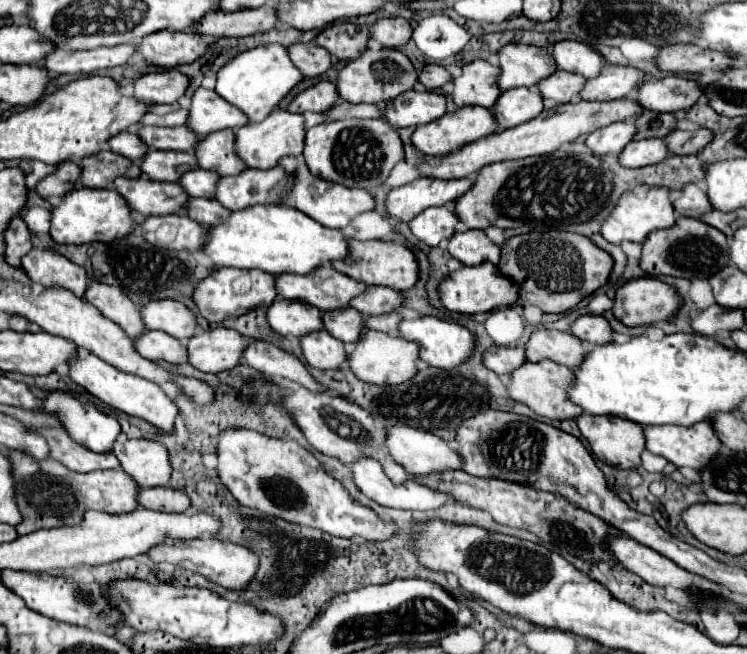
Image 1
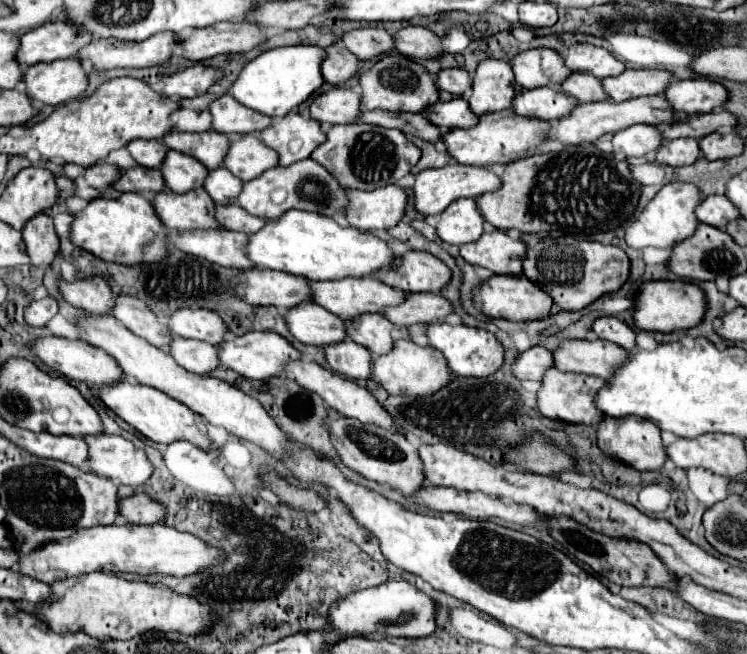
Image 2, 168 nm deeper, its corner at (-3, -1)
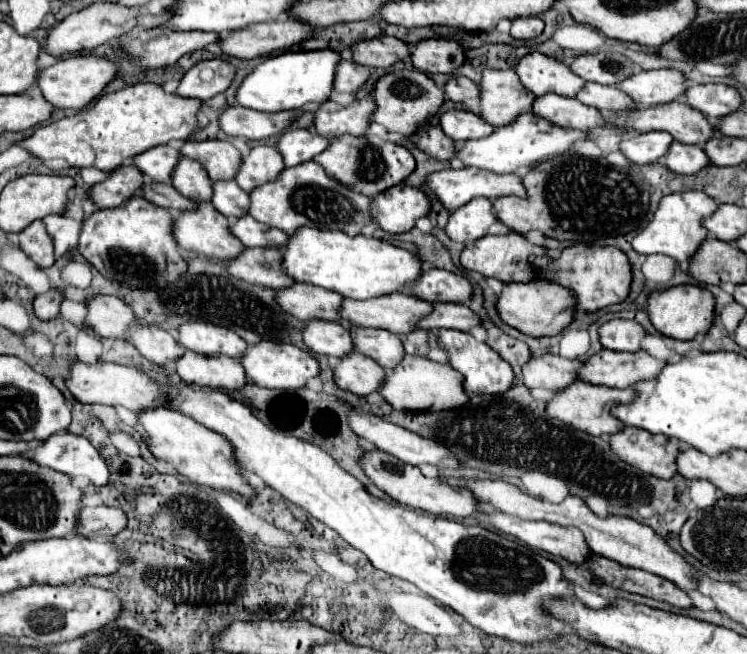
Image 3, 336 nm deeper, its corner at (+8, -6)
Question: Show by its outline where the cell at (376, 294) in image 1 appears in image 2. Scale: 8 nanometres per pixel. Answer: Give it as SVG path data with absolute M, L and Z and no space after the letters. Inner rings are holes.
M409 294L397 308L387 308L383 314L397 326L431 324L453 314L453 304L443 294Z

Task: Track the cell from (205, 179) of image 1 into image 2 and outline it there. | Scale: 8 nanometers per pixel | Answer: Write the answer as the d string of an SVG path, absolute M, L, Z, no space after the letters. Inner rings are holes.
M221 166L209 172L203 186L215 200L215 204L233 204L235 196L239 196L239 188L243 186L243 182L235 178L225 166Z

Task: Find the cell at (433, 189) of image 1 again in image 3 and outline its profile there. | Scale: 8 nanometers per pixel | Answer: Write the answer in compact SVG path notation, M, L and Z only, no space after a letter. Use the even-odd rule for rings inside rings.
M444 169L444 171L436 171L426 175L424 185L430 189L430 193L448 209L458 209L460 205L468 203L474 197L486 197L486 199L496 199L502 195L518 195L524 197L524 185L520 181L520 177L514 175L496 175L496 173L488 173L484 169Z

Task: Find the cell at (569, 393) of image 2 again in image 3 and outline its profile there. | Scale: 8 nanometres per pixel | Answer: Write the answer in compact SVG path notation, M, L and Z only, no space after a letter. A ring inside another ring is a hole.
M574 381L566 389L554 393L554 397L546 405L546 415L552 419L558 419L578 431L590 433L590 435L610 435L610 433L616 433L616 429L624 427L620 421L616 421L610 415L610 407L624 403L624 401L632 401L632 387L610 389L610 387L602 387L602 385L592 385L586 381Z

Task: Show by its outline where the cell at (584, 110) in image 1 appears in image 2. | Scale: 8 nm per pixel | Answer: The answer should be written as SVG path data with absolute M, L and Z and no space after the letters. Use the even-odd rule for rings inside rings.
M663 94L659 96L639 96L625 102L591 102L591 104L579 104L567 118L553 120L553 128L549 130L551 140L561 140L565 144L579 144L579 142L593 142L603 134L619 132L627 126L635 124L651 124L651 126L667 126L675 124L677 112L667 104L667 98Z

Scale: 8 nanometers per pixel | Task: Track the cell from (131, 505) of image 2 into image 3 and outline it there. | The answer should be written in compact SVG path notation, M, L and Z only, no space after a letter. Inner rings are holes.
M84 507L80 513L80 529L86 537L114 537L126 529L128 517L118 507Z

